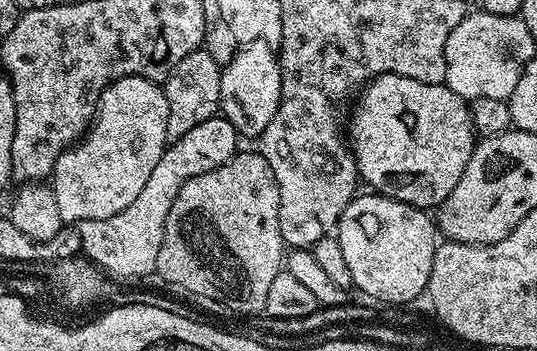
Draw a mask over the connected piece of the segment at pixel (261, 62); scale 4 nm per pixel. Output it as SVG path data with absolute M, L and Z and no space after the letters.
M250 41L242 44L241 49L229 62L224 62L221 70L221 103L220 116L228 119L235 127L235 131L242 138L260 138L261 132L275 119L275 111L281 102L281 62L278 54L265 41Z

